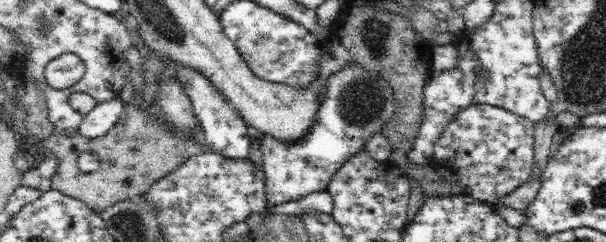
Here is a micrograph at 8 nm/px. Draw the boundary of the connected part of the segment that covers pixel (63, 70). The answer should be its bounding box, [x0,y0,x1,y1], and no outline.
[44,54,84,87]

